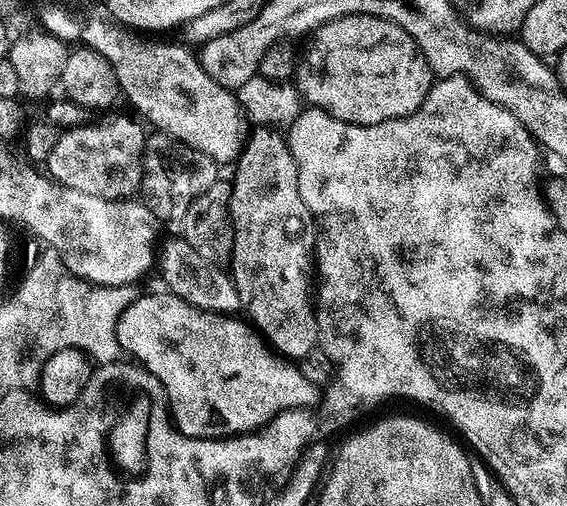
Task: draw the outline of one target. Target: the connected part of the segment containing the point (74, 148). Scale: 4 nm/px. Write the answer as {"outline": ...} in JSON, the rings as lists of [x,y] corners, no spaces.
{"outline":[[[115,113],[104,114],[107,116],[96,123],[83,123],[64,130],[49,153],[46,174],[69,189],[93,193],[93,197],[127,199],[134,196],[131,194],[140,190],[143,181],[143,154],[147,150],[148,132],[143,131],[144,124],[134,114],[111,114]]]}

